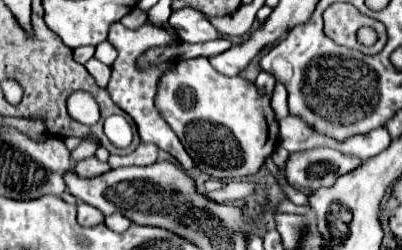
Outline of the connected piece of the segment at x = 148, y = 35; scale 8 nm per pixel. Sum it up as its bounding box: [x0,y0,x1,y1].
[108,22,194,170]

